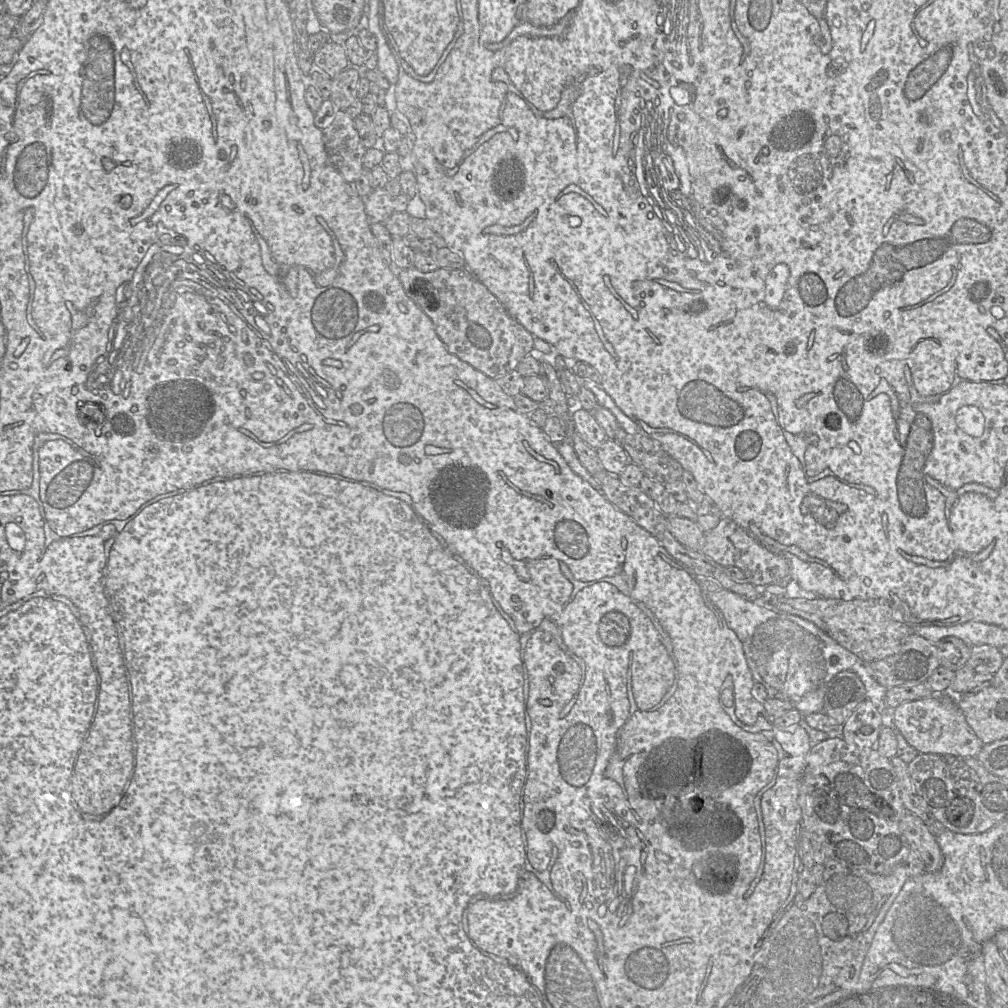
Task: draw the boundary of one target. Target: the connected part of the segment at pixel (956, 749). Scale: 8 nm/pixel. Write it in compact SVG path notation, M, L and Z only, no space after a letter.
M944 695L903 702L893 710L894 725L920 754L976 757L983 743L972 731L956 703L957 697L951 699Z

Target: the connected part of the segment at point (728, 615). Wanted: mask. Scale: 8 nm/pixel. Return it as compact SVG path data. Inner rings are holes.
M727 589L710 593L709 599L721 611L727 625L741 641L754 681L761 682L764 685L769 684L781 692L783 698L788 699L793 707L801 713L822 711L827 687L831 680L842 671L852 671L857 674L865 687L866 699L869 699L880 713L889 708L885 702L888 688L876 681L869 663L841 646L811 621L778 610L772 610L760 602L749 601Z

